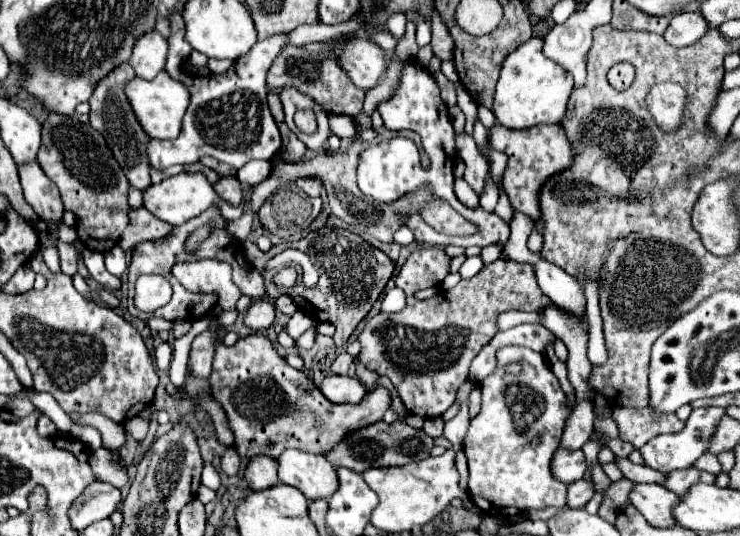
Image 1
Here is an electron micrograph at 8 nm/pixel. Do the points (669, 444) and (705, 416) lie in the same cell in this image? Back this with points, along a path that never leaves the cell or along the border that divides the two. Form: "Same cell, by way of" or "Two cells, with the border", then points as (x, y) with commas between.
Same cell, by way of (690, 428)

